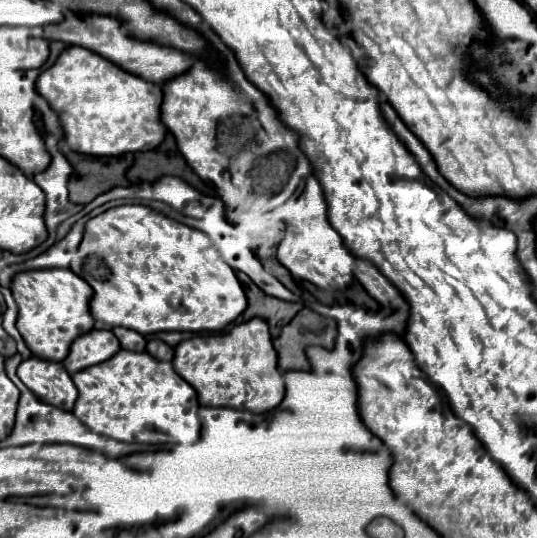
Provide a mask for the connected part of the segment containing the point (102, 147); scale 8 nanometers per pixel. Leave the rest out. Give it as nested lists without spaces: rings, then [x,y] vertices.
[[[67,47],[55,65],[39,75],[37,91],[59,113],[65,141],[73,151],[111,157],[151,151],[165,139],[167,127],[159,117],[163,103],[161,85],[127,73],[85,47]]]

